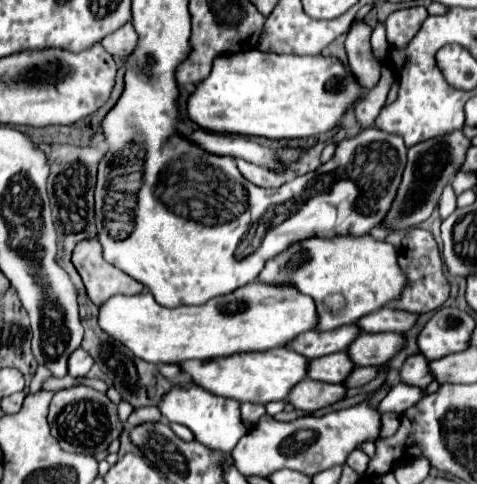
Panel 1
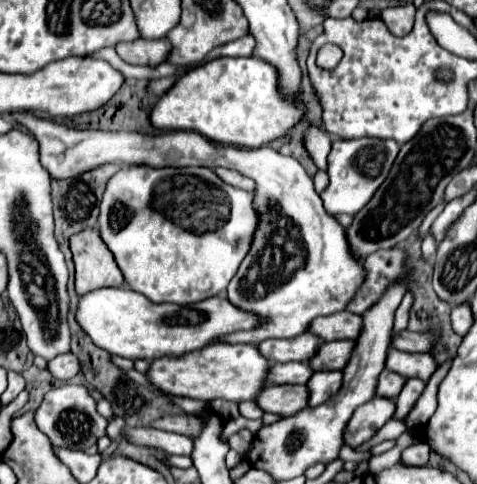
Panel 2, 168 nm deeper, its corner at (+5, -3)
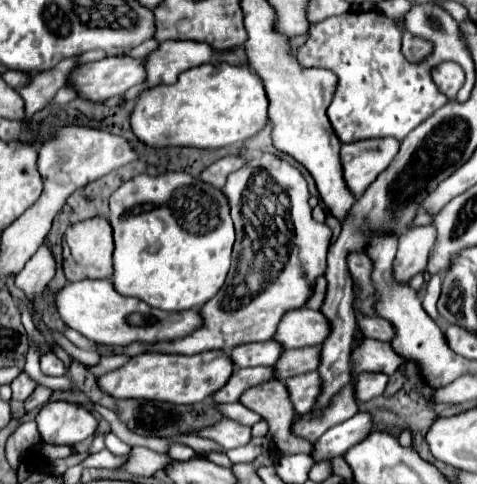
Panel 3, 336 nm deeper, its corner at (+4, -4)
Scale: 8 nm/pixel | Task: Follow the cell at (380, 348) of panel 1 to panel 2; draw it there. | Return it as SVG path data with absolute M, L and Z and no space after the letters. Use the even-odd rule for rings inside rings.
M331 341L331 343L321 343L315 351L315 355L307 361L313 371L321 369L343 369L349 351L353 351L353 341Z

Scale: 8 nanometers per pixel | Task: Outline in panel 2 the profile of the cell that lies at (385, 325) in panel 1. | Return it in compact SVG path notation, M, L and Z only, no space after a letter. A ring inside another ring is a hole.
M339 311L321 319L313 319L307 327L307 333L317 335L321 341L357 339L359 331L361 331L361 317L349 311Z

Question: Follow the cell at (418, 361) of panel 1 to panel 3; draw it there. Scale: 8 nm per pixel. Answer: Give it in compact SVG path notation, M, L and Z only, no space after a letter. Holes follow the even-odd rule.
M362 372L356 376L356 400L368 402L372 398L378 398L384 394L390 378L386 374L374 374L374 372Z

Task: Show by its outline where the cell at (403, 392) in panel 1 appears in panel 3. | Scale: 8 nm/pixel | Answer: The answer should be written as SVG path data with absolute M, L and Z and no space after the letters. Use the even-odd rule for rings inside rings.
M358 412L350 420L330 428L324 432L318 442L314 444L314 458L320 460L330 460L334 456L346 454L354 444L360 444L370 432L374 432L374 420L370 412Z

